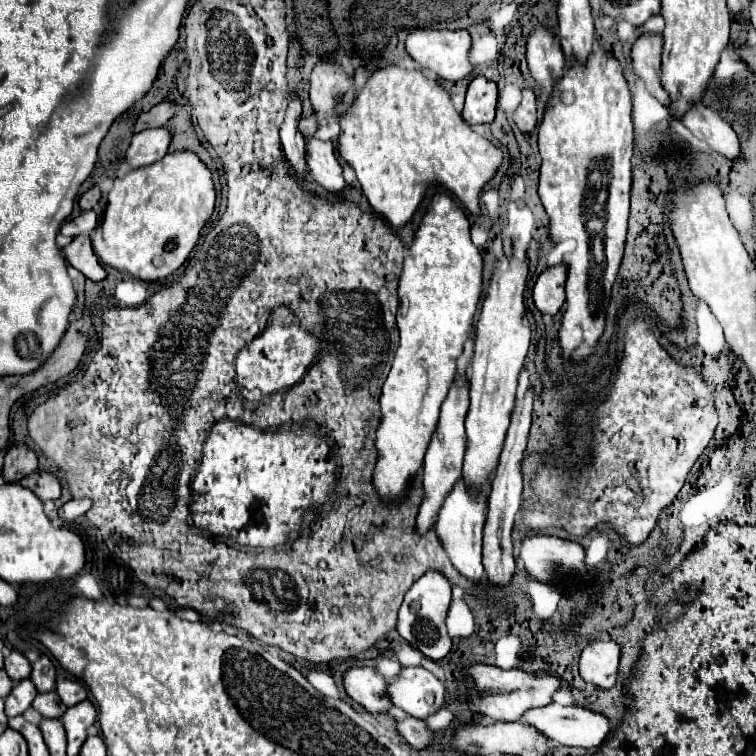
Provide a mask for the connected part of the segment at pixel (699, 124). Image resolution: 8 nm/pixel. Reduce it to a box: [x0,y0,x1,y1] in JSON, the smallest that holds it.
[682,103,740,161]

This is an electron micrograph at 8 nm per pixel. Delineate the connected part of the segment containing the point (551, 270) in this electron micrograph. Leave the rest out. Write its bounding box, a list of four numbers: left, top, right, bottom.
[532,263,566,315]

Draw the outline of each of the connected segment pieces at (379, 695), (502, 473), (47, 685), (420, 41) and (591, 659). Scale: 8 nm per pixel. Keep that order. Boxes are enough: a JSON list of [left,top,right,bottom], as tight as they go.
[[342,667,390,713],[484,387,534,585],[30,655,56,693],[406,29,472,81],[580,641,620,689]]

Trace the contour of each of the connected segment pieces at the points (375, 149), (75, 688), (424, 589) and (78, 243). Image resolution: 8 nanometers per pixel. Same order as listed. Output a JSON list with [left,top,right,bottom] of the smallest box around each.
[[338,65,502,229],[56,679,88,707],[396,571,452,661],[64,235,106,281]]

